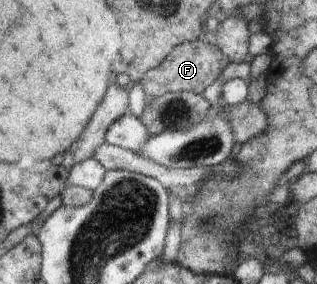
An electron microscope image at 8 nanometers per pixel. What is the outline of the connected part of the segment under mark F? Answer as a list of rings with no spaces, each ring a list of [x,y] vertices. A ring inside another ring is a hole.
[[[205,40],[184,42],[174,47],[172,53],[160,63],[160,67],[150,69],[140,80],[145,93],[156,96],[168,92],[194,92],[201,94],[208,85],[221,75],[222,70],[231,62],[216,44],[211,44]]]

